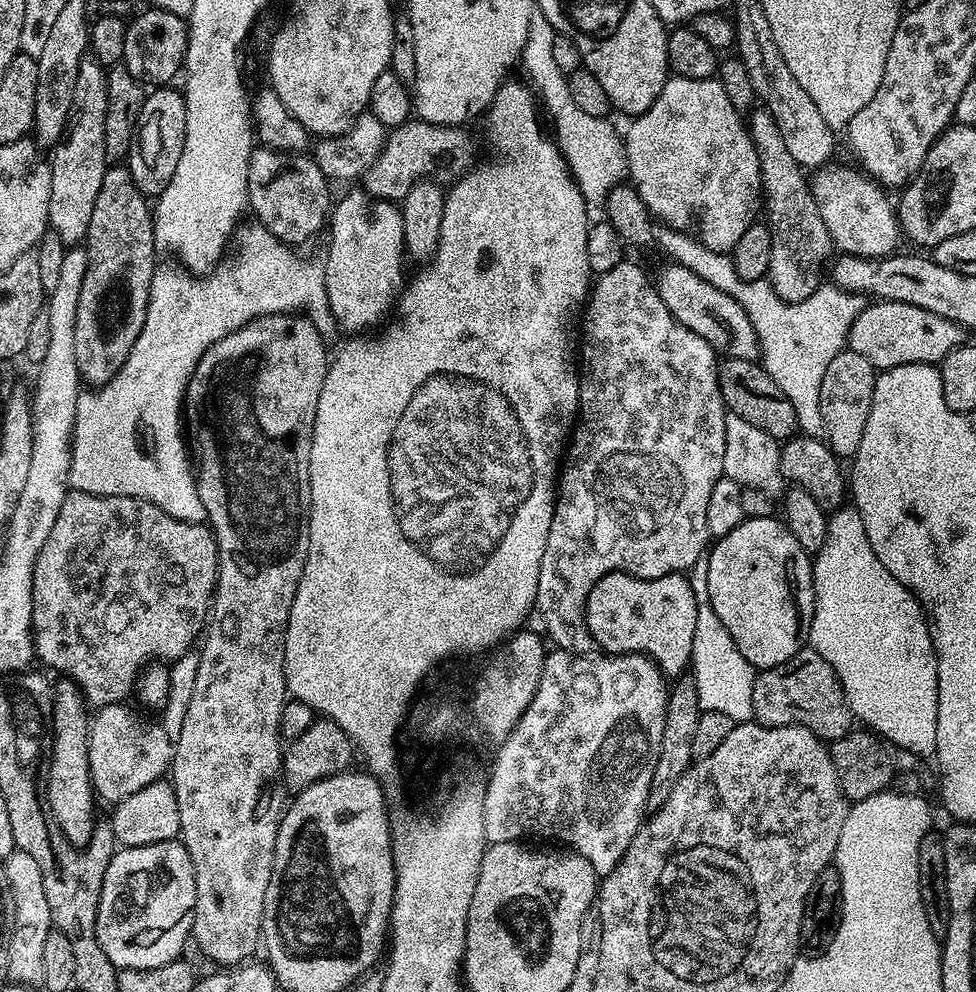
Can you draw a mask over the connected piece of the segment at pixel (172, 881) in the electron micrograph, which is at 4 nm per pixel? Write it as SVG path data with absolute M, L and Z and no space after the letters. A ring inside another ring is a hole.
M179 840L154 842L137 848L121 847L106 870L100 895L96 935L102 938L117 969L157 968L181 959L184 943L192 931L192 910L196 906L196 875L186 846Z

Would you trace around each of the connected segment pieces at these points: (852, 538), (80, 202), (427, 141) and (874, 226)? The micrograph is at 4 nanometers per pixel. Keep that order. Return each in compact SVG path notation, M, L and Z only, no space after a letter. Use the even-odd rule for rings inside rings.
M841 506L829 515L826 542L812 560L812 585L814 614L810 646L822 654L838 674L853 717L883 737L889 745L915 754L935 753L938 670L926 613L916 595L878 562L878 554L874 554L870 538L866 538L866 526L862 526L855 507Z
M85 58L81 62L78 70L78 78L75 79L75 89L72 112L68 116L67 128L64 131L63 139L56 144L53 156L50 156L50 163L52 166L52 173L50 174L50 210L48 211L48 227L54 234L58 234L58 238L65 246L76 246L81 243L88 235L88 227L90 226L90 214L94 214L94 201L98 198L98 190L102 186L102 178L104 177L104 169L109 167L110 161L106 154L106 146L104 139L106 138L106 78L108 73L105 65L100 64L95 58Z
M410 118L404 124L391 129L387 133L384 148L378 154L378 158L364 172L363 191L375 200L402 201L406 198L410 186L416 184L425 174L432 174L436 163L440 163L440 172L444 176L463 176L477 159L476 140L470 133L463 132L464 130L460 126L427 124L419 118Z
M836 163L815 169L810 180L818 214L822 214L826 230L830 230L833 245L850 256L883 258L893 255L902 241L902 229L897 209L893 201L892 204L888 201L889 193L855 167L843 168Z

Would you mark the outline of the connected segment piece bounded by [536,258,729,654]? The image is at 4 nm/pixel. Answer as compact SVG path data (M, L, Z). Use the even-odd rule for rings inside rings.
M625 258L614 270L606 270L595 277L590 288L586 307L582 312L582 331L578 336L578 375L580 377L580 407L576 423L566 444L562 456L562 467L558 472L558 491L556 509L550 522L550 534L546 538L546 550L542 553L542 570L538 570L538 594L536 608L538 616L544 619L547 639L553 640L557 649L588 654L593 651L594 641L588 623L584 620L584 607L590 590L602 577L611 572L628 572L638 578L662 578L666 574L684 574L692 569L698 558L705 555L710 544L706 526L706 508L710 503L710 494L714 491L714 482L724 475L724 455L726 454L726 422L729 413L724 407L720 393L720 373L718 354L694 330L686 330L666 310L660 293L656 291L650 276L647 276L631 259Z

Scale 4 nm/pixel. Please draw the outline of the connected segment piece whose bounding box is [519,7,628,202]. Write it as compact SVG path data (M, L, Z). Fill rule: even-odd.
M533 7L530 26L526 30L526 46L522 50L519 63L522 68L524 64L525 70L528 71L527 79L547 119L548 116L552 119L551 131L554 133L556 145L568 163L568 171L572 173L581 194L585 198L592 199L593 196L596 202L603 202L608 192L614 190L614 186L625 183L628 176L628 155L624 149L624 136L616 133L611 119L586 114L574 103L574 97L570 95L568 77L565 72L558 70L557 64L554 63L553 47L556 35L554 26L546 22L546 14L542 14L540 8Z

